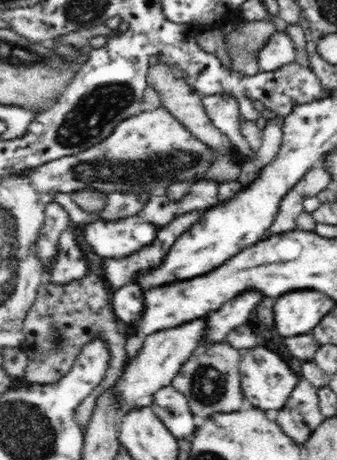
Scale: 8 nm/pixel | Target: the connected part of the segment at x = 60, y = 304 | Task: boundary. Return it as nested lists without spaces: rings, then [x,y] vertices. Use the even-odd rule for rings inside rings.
[[[88,274],[85,278],[75,279],[72,283],[60,286],[56,283],[43,282],[38,288],[37,298],[25,318],[25,341],[19,349],[26,355],[24,377],[30,383],[41,385],[52,384],[64,378],[77,360],[80,350],[88,342],[100,337],[109,346],[111,360],[107,364],[106,376],[99,386],[79,404],[75,410],[76,421],[85,433],[94,415],[97,401],[113,387],[115,380],[122,374],[128,361],[126,336],[121,332],[122,323],[112,311],[110,288],[96,274]]]

